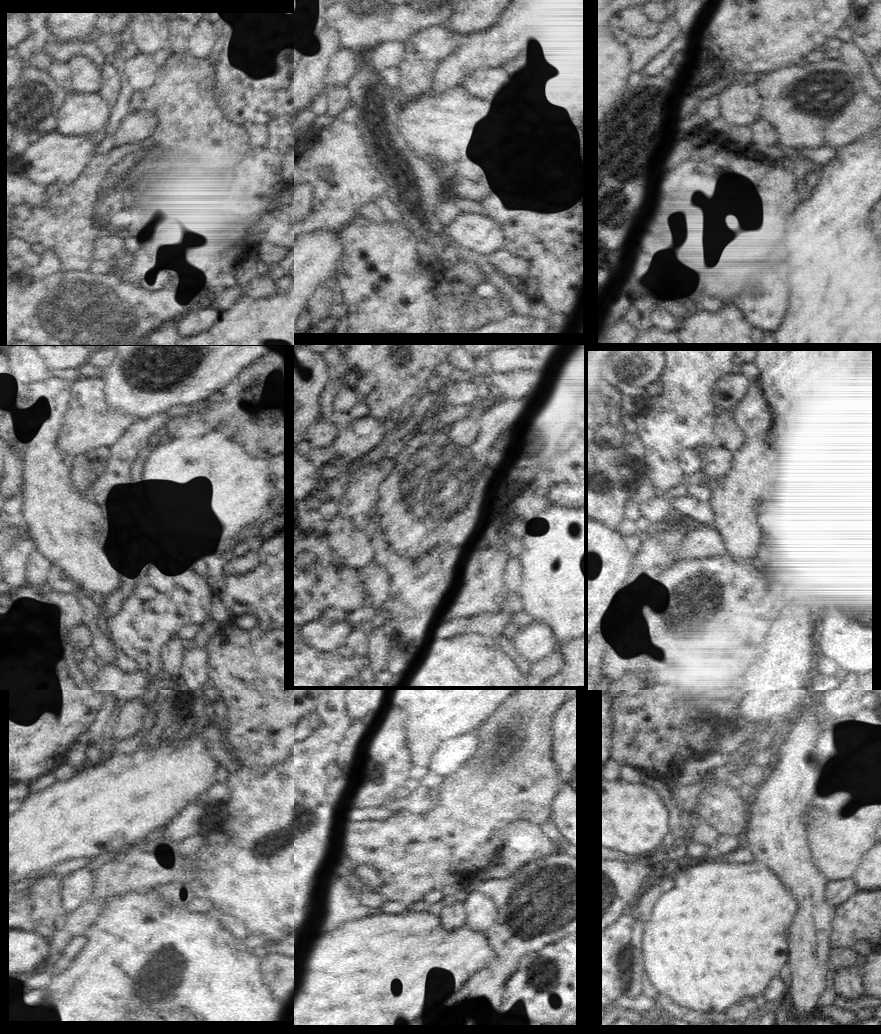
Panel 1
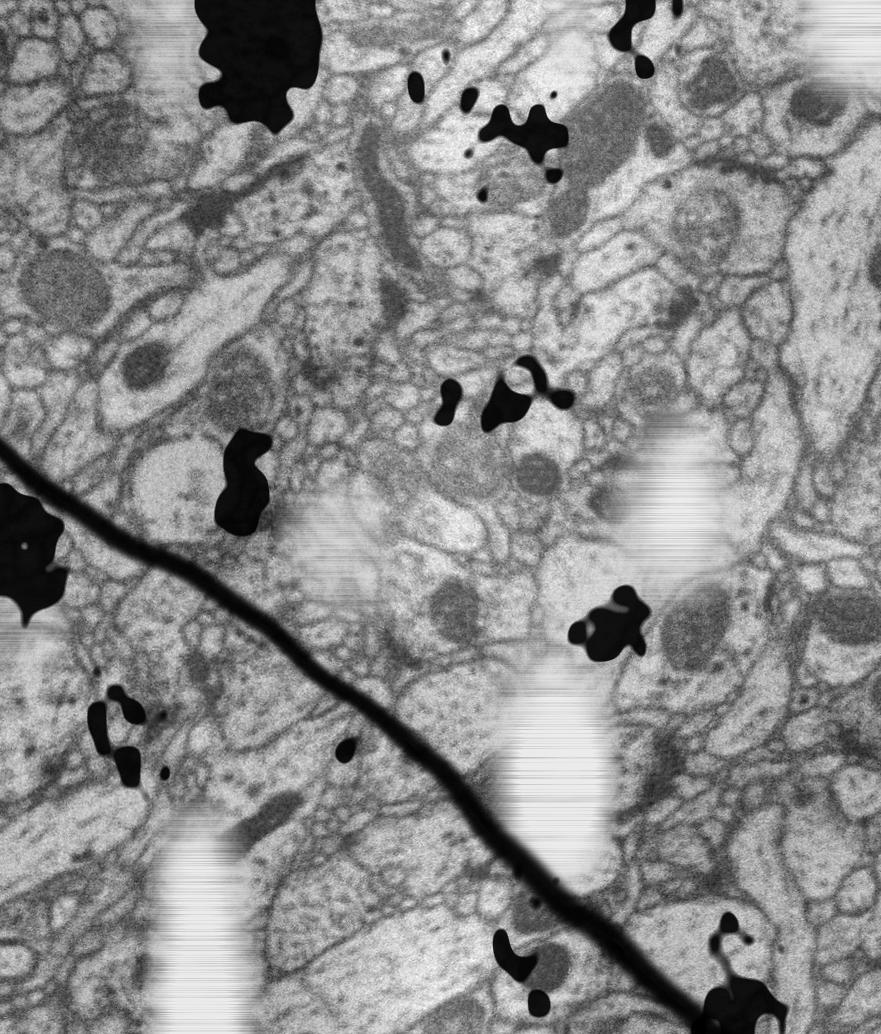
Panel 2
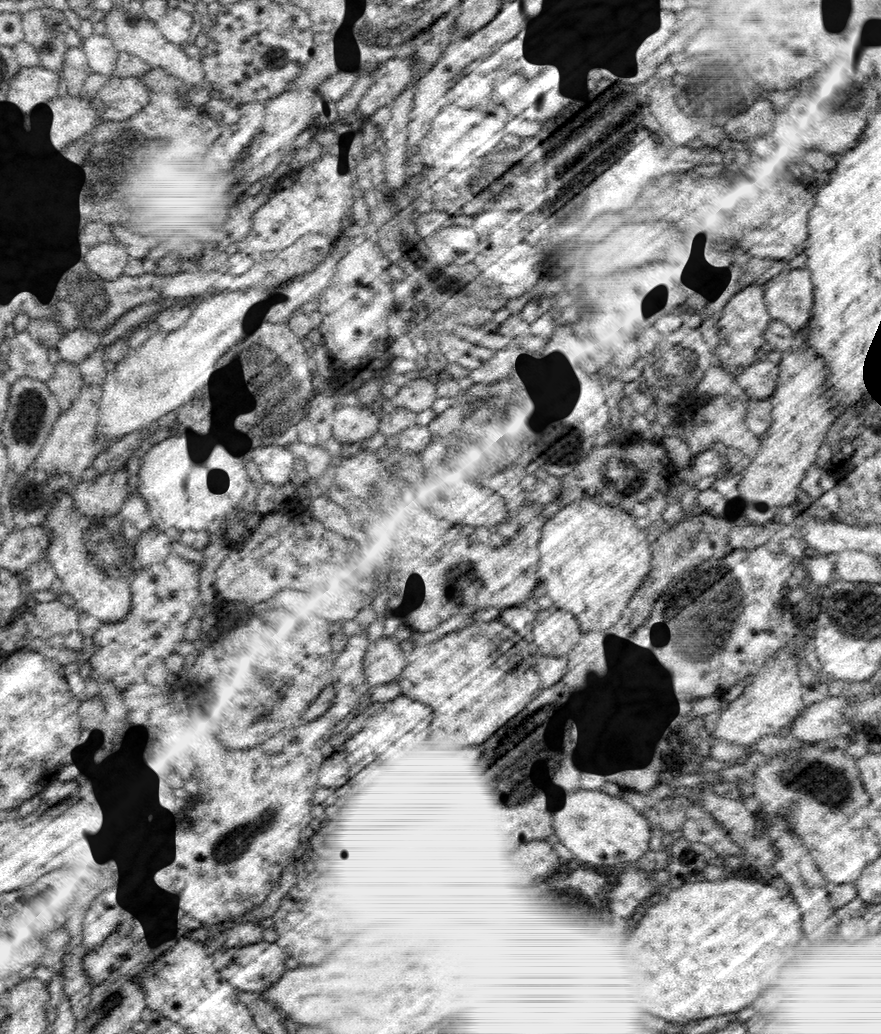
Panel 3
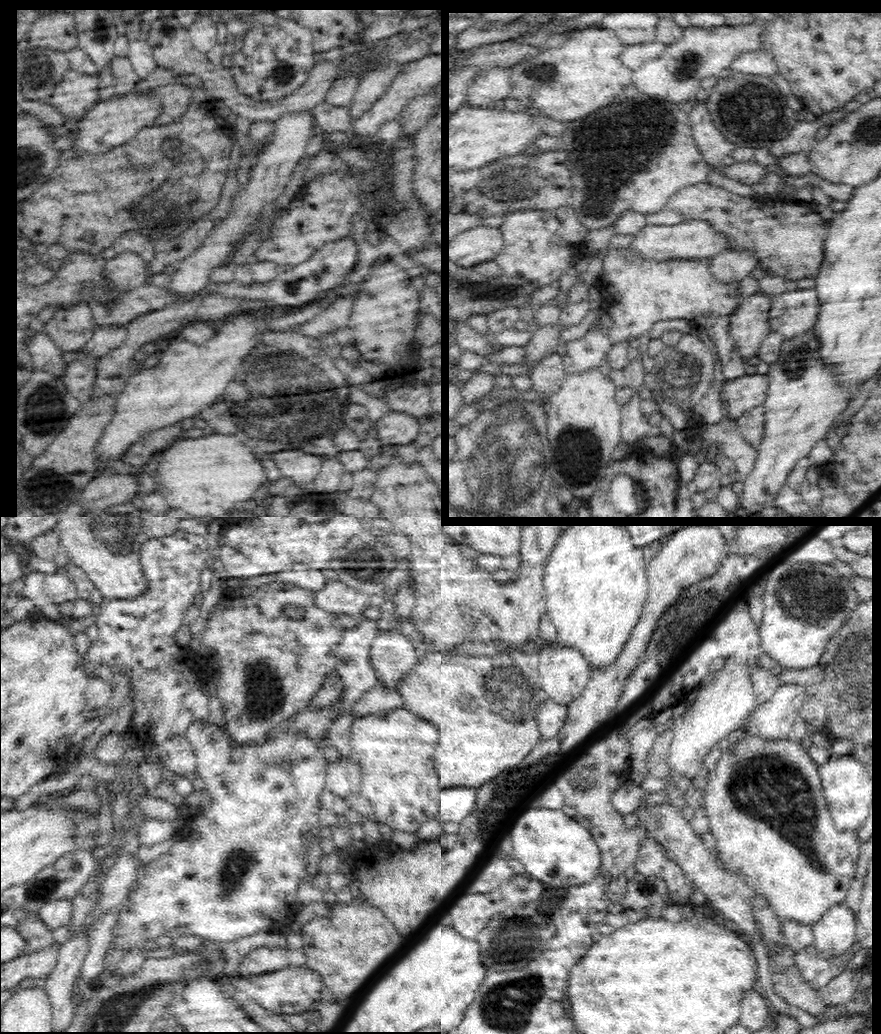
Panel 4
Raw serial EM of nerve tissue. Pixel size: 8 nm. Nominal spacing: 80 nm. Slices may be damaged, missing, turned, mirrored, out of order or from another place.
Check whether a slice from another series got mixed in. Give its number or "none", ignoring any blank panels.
none

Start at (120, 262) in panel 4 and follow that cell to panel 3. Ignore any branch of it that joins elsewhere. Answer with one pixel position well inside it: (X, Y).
(108, 261)

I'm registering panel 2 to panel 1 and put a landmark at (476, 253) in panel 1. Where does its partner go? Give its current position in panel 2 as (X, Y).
(439, 267)

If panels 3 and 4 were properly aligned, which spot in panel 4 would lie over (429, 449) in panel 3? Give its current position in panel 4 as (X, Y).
(461, 457)

